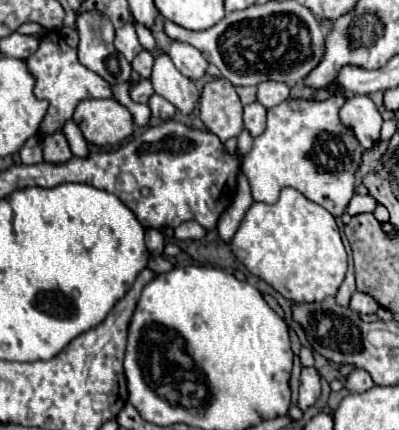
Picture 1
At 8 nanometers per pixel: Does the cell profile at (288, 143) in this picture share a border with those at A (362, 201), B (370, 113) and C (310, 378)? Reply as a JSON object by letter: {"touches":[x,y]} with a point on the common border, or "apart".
{"A":{"touches":[349,202]},"B":{"touches":[349,126]},"C":"apart"}

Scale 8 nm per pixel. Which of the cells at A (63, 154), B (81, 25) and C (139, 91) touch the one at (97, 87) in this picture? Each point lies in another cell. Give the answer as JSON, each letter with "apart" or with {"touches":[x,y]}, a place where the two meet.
{"A":{"touches":[53,131]},"B":{"touches":[95,72]},"C":"apart"}

